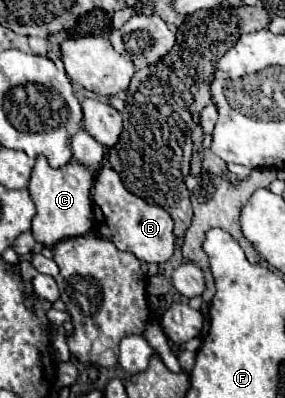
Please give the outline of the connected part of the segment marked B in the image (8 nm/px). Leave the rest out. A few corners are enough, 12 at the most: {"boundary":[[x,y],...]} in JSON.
{"boundary":[[101,166],[93,214],[101,238],[139,262],[173,256],[173,218]]}

